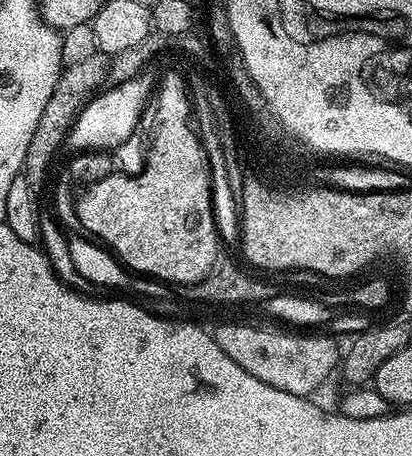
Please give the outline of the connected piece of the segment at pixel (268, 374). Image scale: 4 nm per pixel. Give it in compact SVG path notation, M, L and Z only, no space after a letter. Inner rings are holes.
M225 323L218 331L212 332L213 340L235 361L243 365L251 377L259 377L283 393L312 396L316 387L325 383L325 378L339 367L339 347L333 339L319 333L295 333L299 335L280 335L277 331L264 331L261 327L248 327L245 323Z

